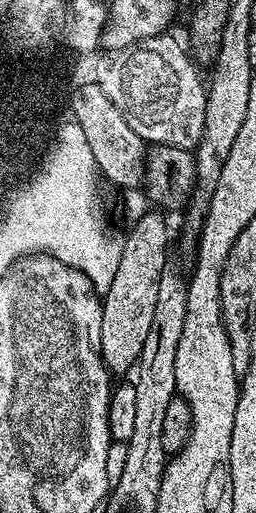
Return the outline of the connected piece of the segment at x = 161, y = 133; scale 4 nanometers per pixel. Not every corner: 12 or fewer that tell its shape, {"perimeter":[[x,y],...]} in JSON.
{"perimeter":[[157,35],[103,54],[96,82],[143,143],[193,152],[206,87]]}

